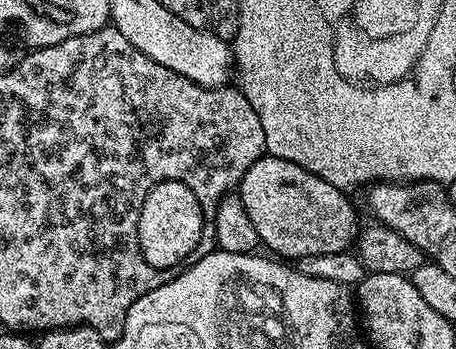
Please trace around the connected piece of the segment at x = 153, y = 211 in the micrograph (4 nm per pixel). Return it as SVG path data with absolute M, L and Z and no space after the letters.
M169 183L166 189L150 189L138 217L138 241L142 257L147 263L163 271L179 268L197 254L200 239L204 236L204 221L198 196L190 188Z

